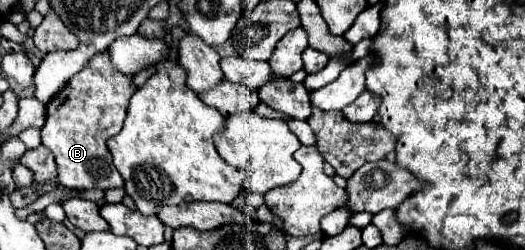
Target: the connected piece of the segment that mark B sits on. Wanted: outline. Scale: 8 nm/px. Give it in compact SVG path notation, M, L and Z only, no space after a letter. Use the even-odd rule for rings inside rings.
M100 52L94 54L86 68L74 74L68 84L46 104L42 144L50 148L56 158L58 182L62 186L74 190L108 190L124 184L116 166L112 164L112 154L106 140L122 130L128 102L134 92L136 86L132 76L126 78L126 74L118 74L118 70L110 66L106 52Z

